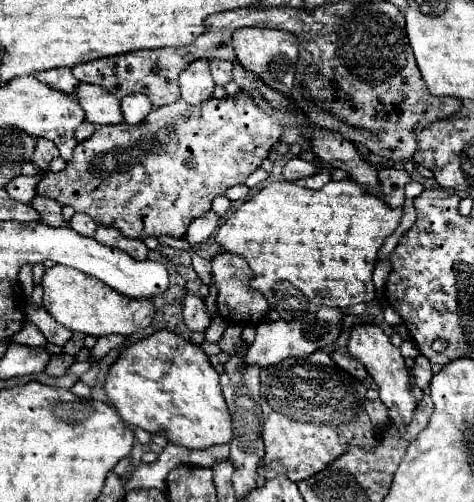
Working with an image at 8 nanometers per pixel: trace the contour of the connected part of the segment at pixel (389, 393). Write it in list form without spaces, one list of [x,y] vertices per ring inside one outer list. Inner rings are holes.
[[[358,327],[352,331],[350,341],[348,341],[348,351],[354,359],[358,359],[366,371],[370,373],[370,377],[374,379],[378,393],[380,393],[380,401],[384,403],[384,407],[388,409],[390,415],[390,423],[404,433],[404,427],[412,421],[412,415],[416,411],[418,401],[412,397],[412,385],[410,385],[410,373],[404,365],[404,357],[400,355],[400,349],[394,347],[388,339],[388,335],[382,329],[368,329],[368,327]]]

